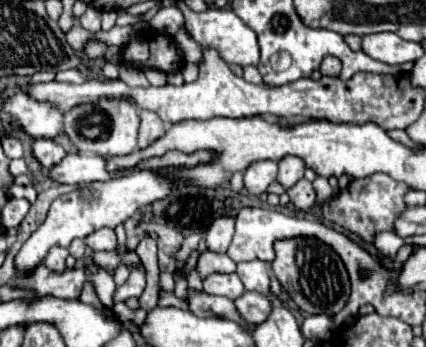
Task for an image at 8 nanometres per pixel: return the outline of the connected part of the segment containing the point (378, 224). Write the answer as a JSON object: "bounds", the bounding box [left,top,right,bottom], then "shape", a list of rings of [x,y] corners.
{"bounds":[323,174,409,242],"shape":[[[373,174],[367,178],[355,178],[349,182],[347,188],[343,188],[337,198],[323,204],[323,218],[329,222],[335,222],[343,228],[349,228],[357,232],[363,240],[371,242],[373,236],[381,230],[393,230],[393,220],[399,216],[399,212],[405,208],[403,196],[409,188],[401,182],[395,182],[393,178],[385,174]]]}

